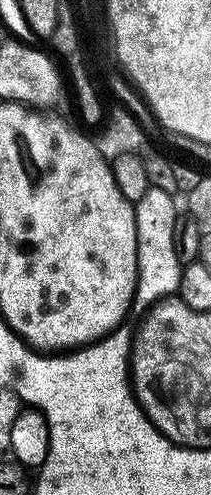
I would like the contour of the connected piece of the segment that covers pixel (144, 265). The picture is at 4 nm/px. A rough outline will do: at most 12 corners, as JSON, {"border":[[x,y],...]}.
{"border":[[151,188],[134,203],[140,295],[174,295],[183,266],[176,199]]}

